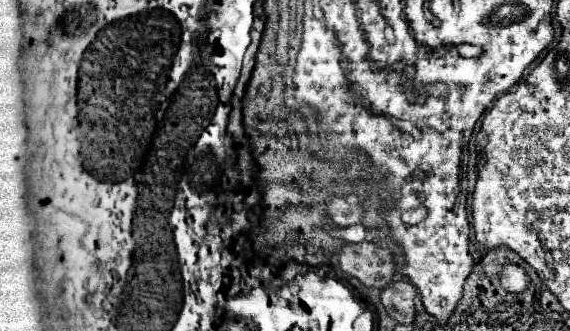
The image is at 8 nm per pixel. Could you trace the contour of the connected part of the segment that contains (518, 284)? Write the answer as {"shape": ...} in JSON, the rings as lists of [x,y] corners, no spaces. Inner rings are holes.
{"shape":[[[507,265],[505,271],[503,271],[503,275],[501,275],[501,283],[511,293],[521,293],[527,287],[529,277],[527,277],[527,273],[519,265]]]}

